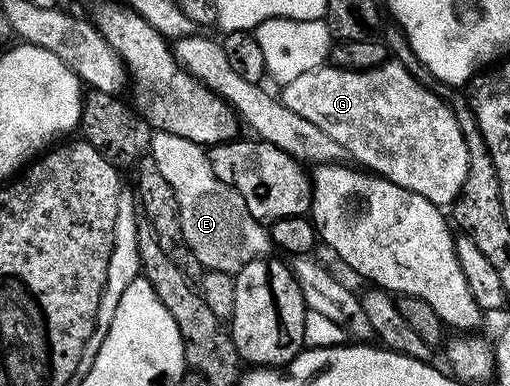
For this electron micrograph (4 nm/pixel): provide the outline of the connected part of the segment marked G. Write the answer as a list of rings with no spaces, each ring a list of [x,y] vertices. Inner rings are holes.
[[[387,60],[374,70],[363,71],[339,70],[337,66],[327,64],[319,70],[304,72],[304,76],[296,76],[296,80],[285,83],[281,90],[283,104],[296,112],[296,116],[304,116],[304,120],[312,120],[316,128],[328,132],[339,148],[355,158],[353,161],[359,167],[408,188],[443,208],[449,207],[460,192],[464,176],[468,176],[470,157],[466,137],[460,132],[454,111],[433,94],[435,91],[431,87],[415,80],[412,72],[397,60]]]

